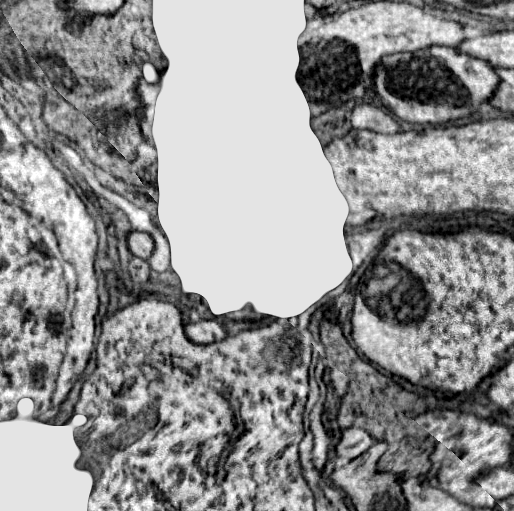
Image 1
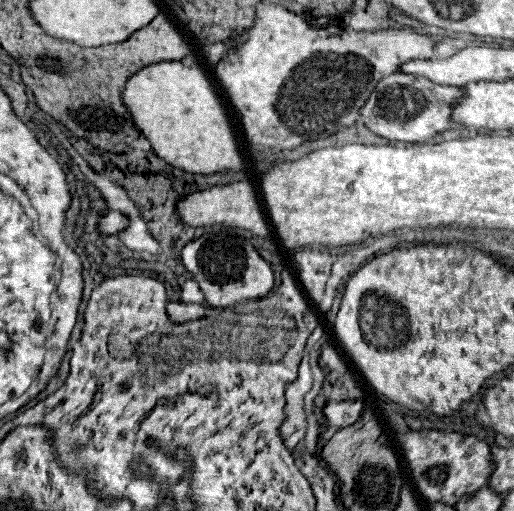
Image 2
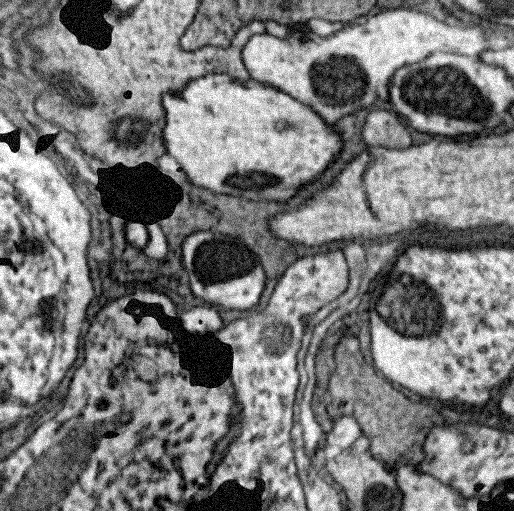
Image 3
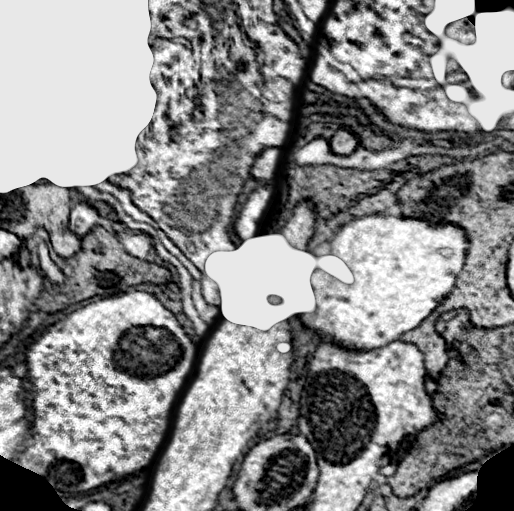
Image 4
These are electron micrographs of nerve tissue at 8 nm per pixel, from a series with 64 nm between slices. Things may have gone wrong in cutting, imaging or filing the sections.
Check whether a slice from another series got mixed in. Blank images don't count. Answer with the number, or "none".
none

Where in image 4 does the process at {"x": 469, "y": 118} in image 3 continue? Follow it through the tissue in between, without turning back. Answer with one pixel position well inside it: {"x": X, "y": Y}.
{"x": 279, "y": 475}

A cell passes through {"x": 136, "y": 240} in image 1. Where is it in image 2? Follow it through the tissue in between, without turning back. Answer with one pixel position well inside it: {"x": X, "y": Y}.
{"x": 112, "y": 224}

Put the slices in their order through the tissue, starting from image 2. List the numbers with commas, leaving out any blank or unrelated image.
2, 4, 1, 3

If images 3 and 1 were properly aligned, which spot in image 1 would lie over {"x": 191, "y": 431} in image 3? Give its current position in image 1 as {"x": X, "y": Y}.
{"x": 203, "y": 443}

